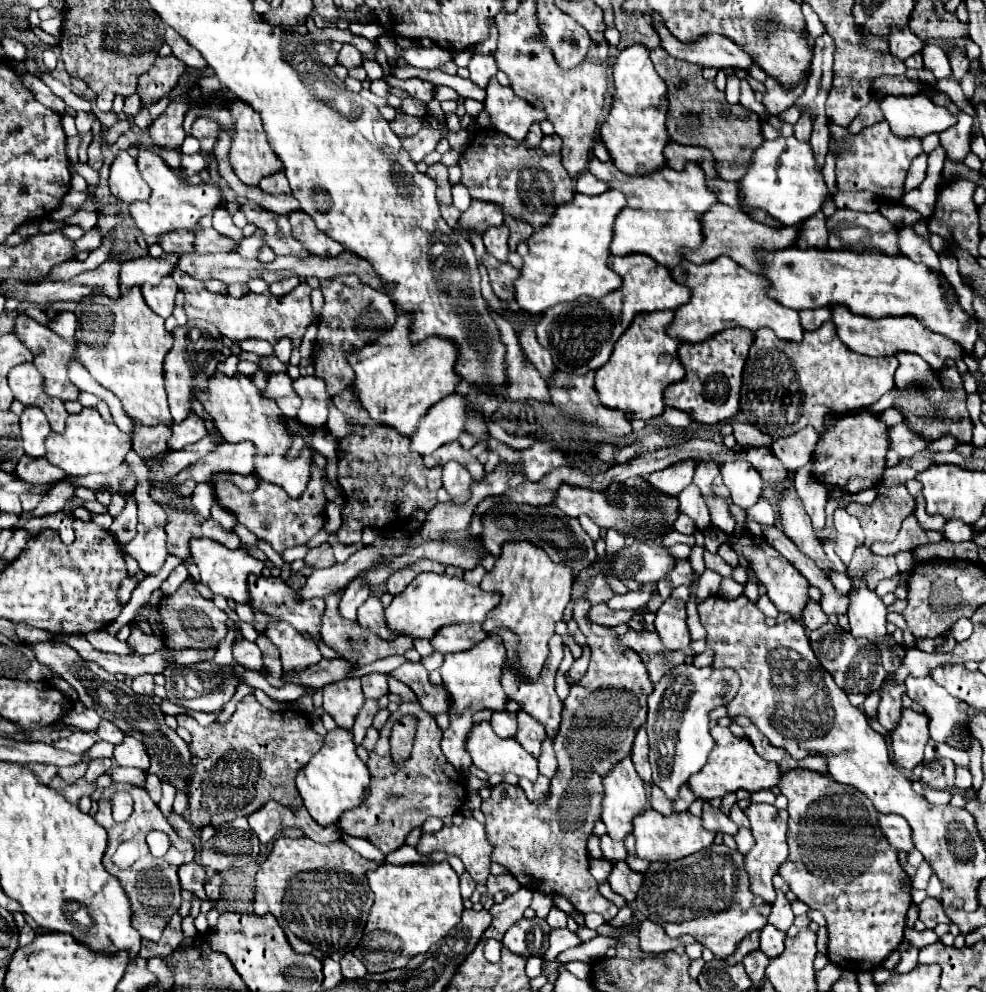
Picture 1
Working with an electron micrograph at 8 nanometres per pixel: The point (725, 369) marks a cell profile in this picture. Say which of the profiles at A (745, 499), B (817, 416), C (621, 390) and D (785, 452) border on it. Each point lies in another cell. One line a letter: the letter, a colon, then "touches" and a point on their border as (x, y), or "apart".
A: apart
B: touches (744, 363)
C: touches (676, 381)
D: apart

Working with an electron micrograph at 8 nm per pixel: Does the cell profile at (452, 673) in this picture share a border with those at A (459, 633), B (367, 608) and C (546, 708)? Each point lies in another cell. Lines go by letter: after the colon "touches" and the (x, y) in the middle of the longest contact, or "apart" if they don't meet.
A: touches (466, 649)
B: apart
C: touches (503, 665)

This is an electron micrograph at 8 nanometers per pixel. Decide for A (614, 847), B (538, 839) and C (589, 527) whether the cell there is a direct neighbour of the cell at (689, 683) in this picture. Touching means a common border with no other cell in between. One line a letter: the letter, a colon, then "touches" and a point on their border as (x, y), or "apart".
A: apart
B: touches (647, 704)
C: apart

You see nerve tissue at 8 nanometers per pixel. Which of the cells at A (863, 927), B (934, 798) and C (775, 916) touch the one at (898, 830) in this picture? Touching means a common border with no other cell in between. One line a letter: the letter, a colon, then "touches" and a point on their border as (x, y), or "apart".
A: touches (883, 834)
B: apart
C: apart

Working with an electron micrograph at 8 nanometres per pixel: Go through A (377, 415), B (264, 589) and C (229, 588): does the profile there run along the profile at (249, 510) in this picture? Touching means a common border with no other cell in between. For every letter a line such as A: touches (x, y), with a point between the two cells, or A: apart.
A: apart
B: apart
C: apart

